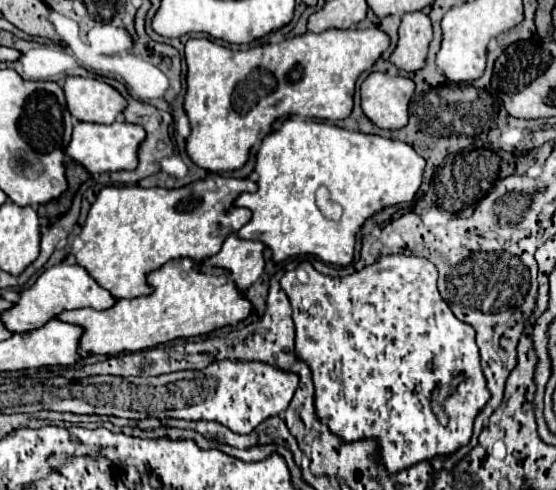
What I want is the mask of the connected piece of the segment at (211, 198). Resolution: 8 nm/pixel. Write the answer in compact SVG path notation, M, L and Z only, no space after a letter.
M216 173L192 183L192 187L180 189L144 189L134 185L104 187L90 207L78 235L84 245L74 253L76 263L82 265L102 289L110 291L114 299L148 295L152 293L152 287L146 283L150 271L178 257L204 261L220 251L222 241L230 233L236 233L250 221L248 209L234 207L236 197L244 191L256 191L256 183Z

